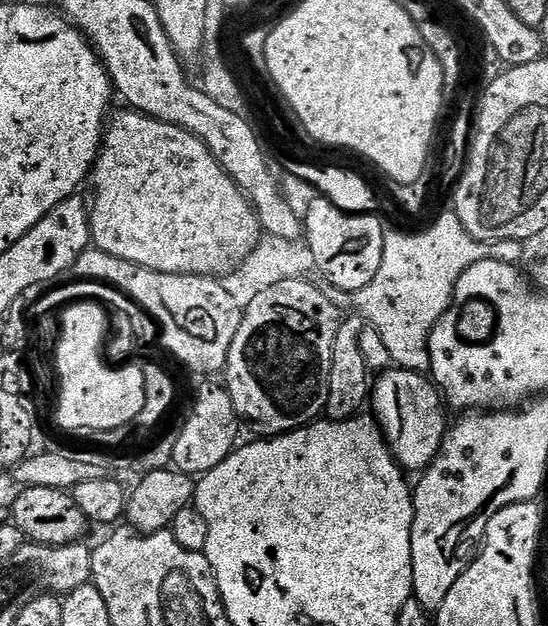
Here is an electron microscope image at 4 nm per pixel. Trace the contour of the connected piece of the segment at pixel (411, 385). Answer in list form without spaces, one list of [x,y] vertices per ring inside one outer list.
[[[393,367],[375,377],[370,388],[370,408],[373,408],[374,419],[384,431],[384,440],[400,467],[415,474],[429,468],[442,446],[446,431],[446,404],[435,383],[427,375]]]

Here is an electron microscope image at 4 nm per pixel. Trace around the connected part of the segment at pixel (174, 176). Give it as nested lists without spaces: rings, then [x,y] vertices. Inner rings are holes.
[[[135,110],[123,111],[118,113],[116,117],[113,115],[107,121],[100,153],[96,155],[96,165],[92,167],[90,173],[90,184],[96,187],[96,193],[90,196],[92,244],[102,249],[106,254],[114,254],[114,258],[122,258],[126,262],[134,262],[138,266],[146,266],[150,270],[158,270],[166,274],[212,276],[213,274],[220,274],[216,272],[226,272],[222,274],[228,274],[239,269],[247,256],[255,250],[256,244],[259,243],[262,235],[260,219],[257,218],[252,203],[244,196],[243,190],[232,181],[230,174],[226,174],[226,170],[222,170],[222,166],[218,166],[214,154],[210,154],[210,150],[203,140],[198,139],[194,134],[190,134],[173,124],[156,120],[153,116],[145,116],[142,112]]]

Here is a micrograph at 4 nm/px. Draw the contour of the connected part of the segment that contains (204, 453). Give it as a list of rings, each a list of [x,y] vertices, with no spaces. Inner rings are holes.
[[[217,384],[201,386],[200,393],[197,394],[196,401],[193,402],[192,409],[184,420],[184,425],[181,426],[180,432],[175,433],[171,467],[193,478],[204,476],[210,470],[214,470],[214,466],[226,462],[229,454],[236,451],[238,441],[241,439],[239,436],[242,421],[236,415],[234,402],[230,402],[227,387]]]

